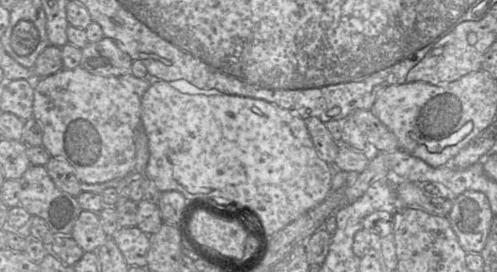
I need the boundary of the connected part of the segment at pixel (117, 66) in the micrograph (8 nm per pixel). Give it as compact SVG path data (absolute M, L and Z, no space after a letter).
M111 38L88 42L81 51L80 66L93 74L119 77L131 73L133 59Z

